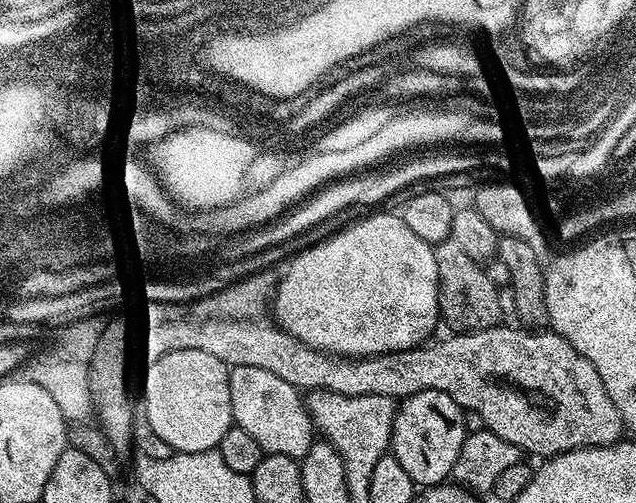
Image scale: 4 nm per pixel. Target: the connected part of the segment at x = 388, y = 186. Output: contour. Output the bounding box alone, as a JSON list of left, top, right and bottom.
[263,155,479,246]

